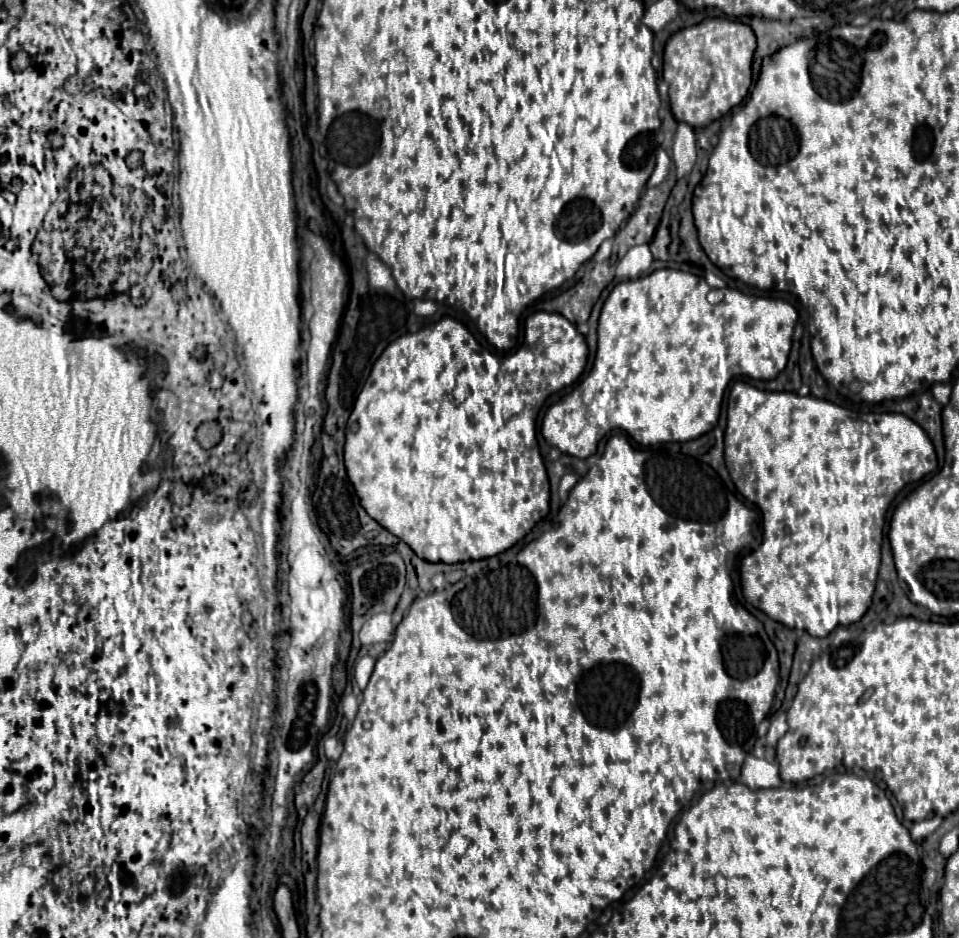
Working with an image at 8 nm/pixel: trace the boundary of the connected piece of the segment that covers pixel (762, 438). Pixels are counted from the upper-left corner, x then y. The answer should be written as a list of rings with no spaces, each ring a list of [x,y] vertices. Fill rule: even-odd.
[[[735,381],[731,391],[729,391],[729,401],[727,401],[727,429],[725,429],[725,463],[727,469],[731,473],[731,479],[737,487],[737,491],[747,497],[749,501],[753,501],[761,513],[763,513],[763,541],[761,545],[743,557],[739,573],[741,573],[741,589],[743,589],[743,597],[747,599],[747,603],[751,603],[753,607],[761,609],[765,615],[769,615],[773,621],[779,621],[791,629],[799,627],[805,629],[807,633],[811,633],[813,637],[825,637],[829,635],[839,623],[841,625],[851,625],[855,621],[859,621],[865,611],[871,605],[871,597],[875,591],[875,581],[877,581],[877,571],[879,571],[879,563],[881,563],[881,533],[883,533],[883,523],[885,523],[885,513],[893,501],[893,497],[911,481],[919,481],[925,475],[933,473],[937,469],[937,457],[935,457],[935,449],[933,443],[929,441],[929,437],[925,435],[925,431],[909,417],[901,415],[901,413],[855,413],[849,409],[843,409],[831,401],[825,399],[817,399],[817,397],[799,397],[797,393],[789,393],[789,391],[761,391],[745,381]],[[751,481],[755,483],[755,489],[751,493]],[[781,483],[781,491],[779,495],[771,497],[773,491],[779,487]],[[783,541],[787,549],[781,551]]]

